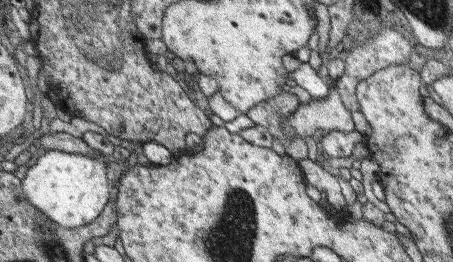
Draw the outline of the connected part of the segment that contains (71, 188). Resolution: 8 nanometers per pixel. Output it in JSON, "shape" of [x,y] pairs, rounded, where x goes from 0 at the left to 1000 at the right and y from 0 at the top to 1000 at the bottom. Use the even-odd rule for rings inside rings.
{"shape":[[[128,573],[91,580],[82,595],[82,618],[60,645],[55,679],[46,691],[49,733],[110,844],[146,874],[194,859],[230,805],[234,775],[243,775],[236,611],[241,603],[232,595],[199,599]]]}

